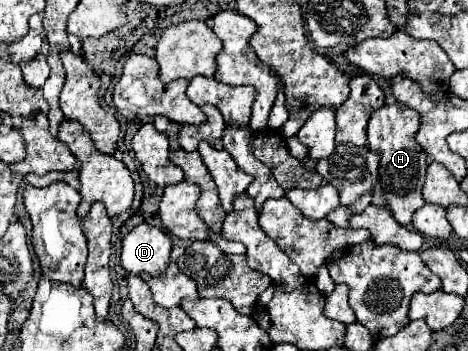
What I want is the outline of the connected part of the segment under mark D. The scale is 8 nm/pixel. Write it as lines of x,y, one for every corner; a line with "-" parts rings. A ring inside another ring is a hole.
142,223
122,239
120,263
128,273
160,277
170,263
172,239
158,227

